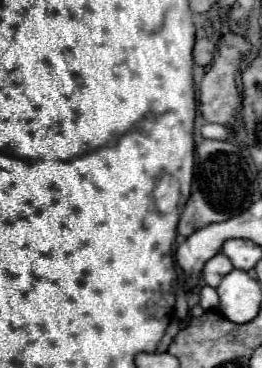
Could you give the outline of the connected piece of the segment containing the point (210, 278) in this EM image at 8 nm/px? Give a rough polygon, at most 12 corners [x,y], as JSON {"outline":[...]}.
{"outline":[[224,254],[204,264],[204,284],[216,288],[234,270]]}

